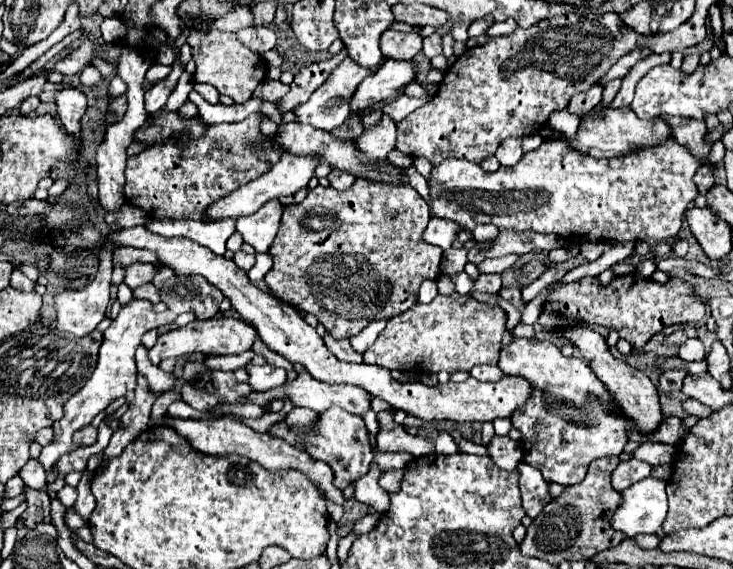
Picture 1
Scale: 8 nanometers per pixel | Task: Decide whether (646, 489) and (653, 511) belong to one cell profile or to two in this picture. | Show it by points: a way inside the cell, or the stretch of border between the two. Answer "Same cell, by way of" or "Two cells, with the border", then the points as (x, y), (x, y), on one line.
Same cell, by way of (646, 504)

